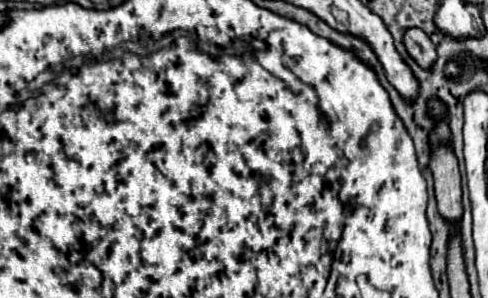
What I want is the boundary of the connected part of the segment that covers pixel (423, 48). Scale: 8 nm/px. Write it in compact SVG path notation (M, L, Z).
M407 30L405 32L405 46L407 46L409 54L423 68L429 68L437 58L435 46L433 46L433 42L429 40L429 36L423 30Z

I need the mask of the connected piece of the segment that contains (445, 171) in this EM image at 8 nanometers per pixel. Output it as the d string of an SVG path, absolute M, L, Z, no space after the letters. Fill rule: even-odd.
M435 146L431 154L431 170L435 178L435 196L439 212L445 218L459 220L463 214L463 206L461 206L461 176L455 154L445 146Z

